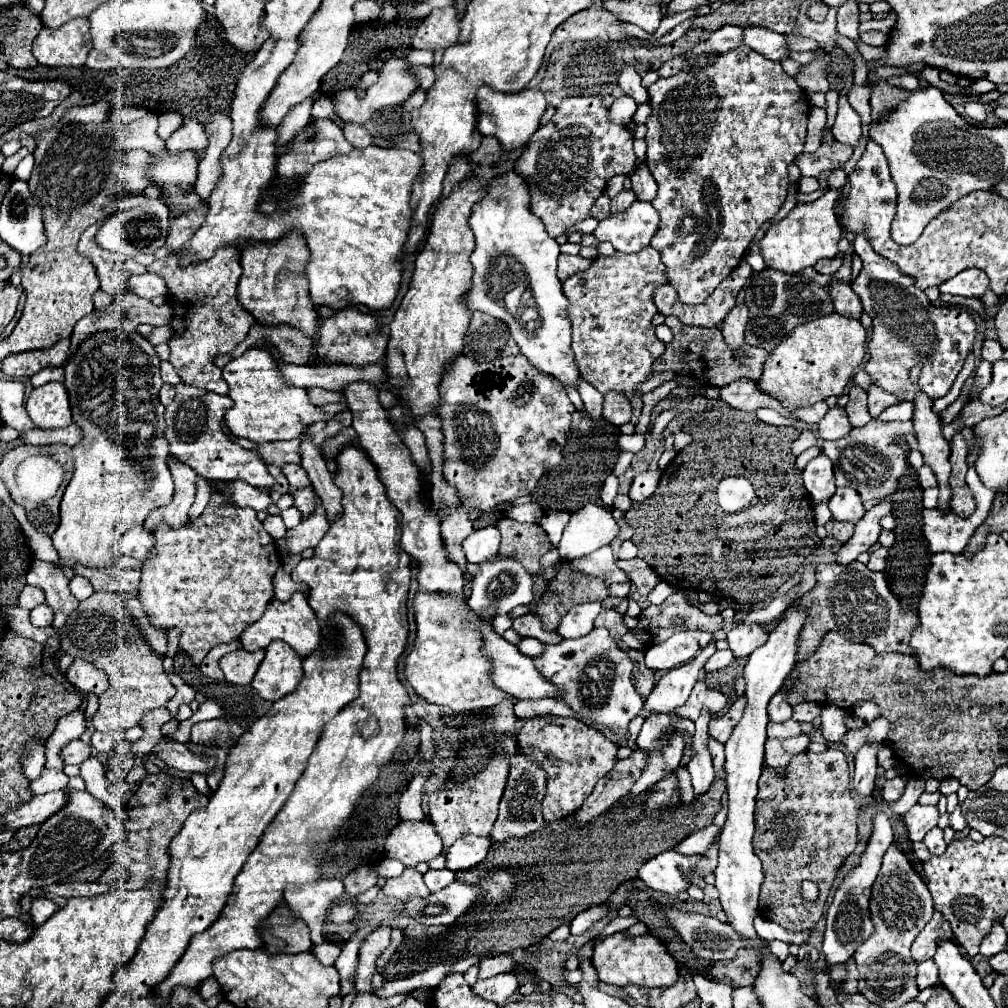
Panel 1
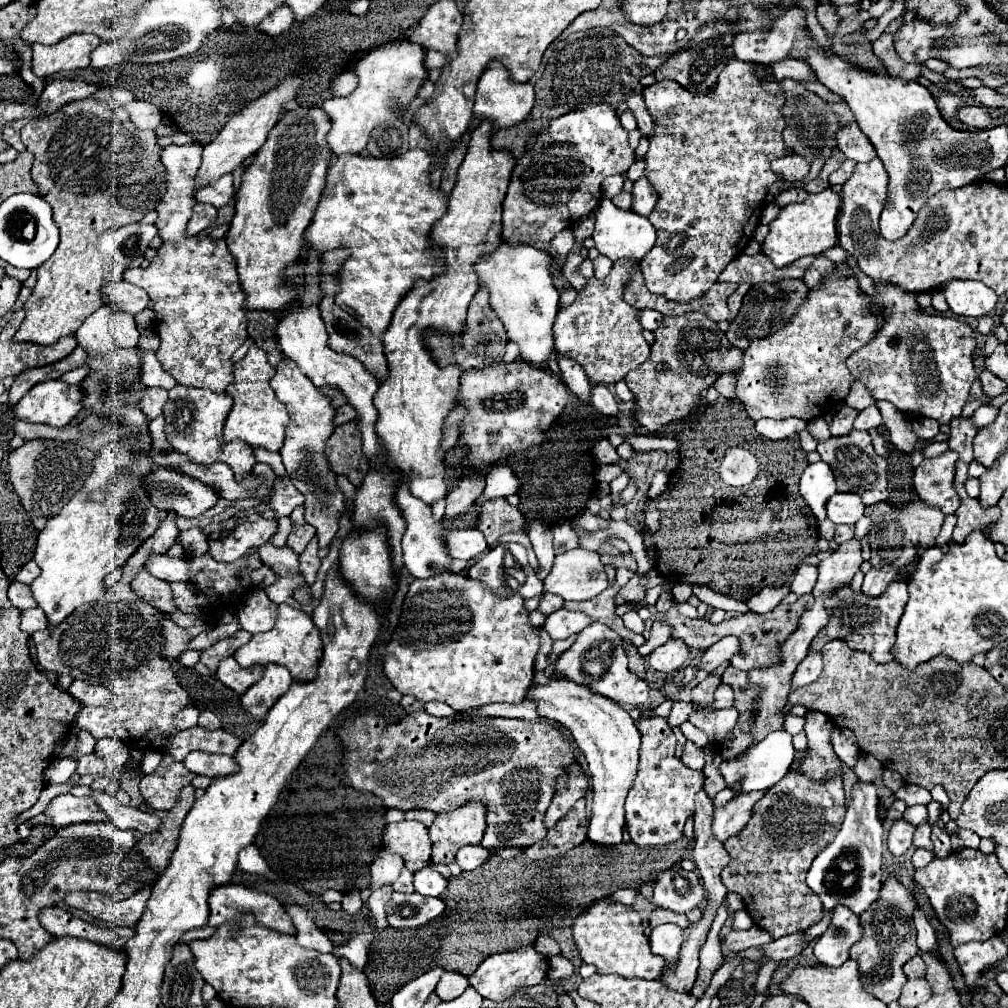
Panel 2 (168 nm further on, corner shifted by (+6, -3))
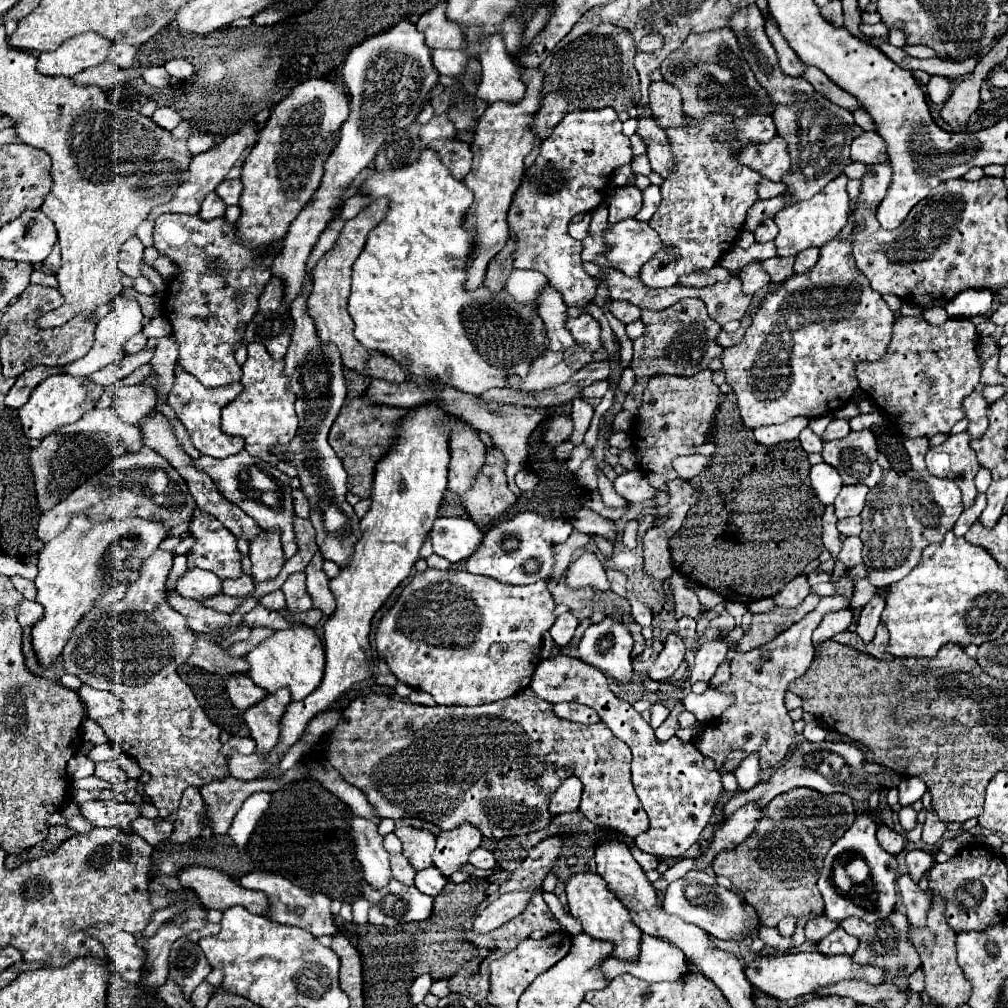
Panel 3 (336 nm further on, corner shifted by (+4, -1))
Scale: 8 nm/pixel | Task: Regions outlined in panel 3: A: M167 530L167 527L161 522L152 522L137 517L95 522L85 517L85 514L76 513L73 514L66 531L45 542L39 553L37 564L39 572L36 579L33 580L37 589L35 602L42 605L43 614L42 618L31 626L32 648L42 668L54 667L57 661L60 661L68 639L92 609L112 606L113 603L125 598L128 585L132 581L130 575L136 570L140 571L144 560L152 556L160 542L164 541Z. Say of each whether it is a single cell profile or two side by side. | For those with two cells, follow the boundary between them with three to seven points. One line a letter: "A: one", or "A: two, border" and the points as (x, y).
A: one

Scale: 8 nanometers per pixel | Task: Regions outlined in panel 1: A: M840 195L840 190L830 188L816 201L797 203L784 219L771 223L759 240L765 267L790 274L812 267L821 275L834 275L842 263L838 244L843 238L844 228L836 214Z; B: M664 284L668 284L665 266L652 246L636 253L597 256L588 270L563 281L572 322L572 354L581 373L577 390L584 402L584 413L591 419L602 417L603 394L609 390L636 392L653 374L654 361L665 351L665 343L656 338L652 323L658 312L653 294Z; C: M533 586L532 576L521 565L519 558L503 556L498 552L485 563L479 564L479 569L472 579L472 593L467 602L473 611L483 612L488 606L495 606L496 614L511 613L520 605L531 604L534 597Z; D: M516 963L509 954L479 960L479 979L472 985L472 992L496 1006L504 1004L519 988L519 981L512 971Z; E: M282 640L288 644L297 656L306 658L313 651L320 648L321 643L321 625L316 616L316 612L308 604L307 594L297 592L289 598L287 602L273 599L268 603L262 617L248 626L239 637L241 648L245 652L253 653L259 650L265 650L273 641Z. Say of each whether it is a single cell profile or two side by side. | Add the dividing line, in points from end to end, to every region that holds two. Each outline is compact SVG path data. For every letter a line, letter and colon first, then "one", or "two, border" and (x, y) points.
A: two, border (838, 256), (820, 258), (810, 266)
B: two, border (581, 375), (591, 383), (602, 394)
C: one
D: two, border (512, 973), (504, 972), (486, 979), (479, 979)
E: one

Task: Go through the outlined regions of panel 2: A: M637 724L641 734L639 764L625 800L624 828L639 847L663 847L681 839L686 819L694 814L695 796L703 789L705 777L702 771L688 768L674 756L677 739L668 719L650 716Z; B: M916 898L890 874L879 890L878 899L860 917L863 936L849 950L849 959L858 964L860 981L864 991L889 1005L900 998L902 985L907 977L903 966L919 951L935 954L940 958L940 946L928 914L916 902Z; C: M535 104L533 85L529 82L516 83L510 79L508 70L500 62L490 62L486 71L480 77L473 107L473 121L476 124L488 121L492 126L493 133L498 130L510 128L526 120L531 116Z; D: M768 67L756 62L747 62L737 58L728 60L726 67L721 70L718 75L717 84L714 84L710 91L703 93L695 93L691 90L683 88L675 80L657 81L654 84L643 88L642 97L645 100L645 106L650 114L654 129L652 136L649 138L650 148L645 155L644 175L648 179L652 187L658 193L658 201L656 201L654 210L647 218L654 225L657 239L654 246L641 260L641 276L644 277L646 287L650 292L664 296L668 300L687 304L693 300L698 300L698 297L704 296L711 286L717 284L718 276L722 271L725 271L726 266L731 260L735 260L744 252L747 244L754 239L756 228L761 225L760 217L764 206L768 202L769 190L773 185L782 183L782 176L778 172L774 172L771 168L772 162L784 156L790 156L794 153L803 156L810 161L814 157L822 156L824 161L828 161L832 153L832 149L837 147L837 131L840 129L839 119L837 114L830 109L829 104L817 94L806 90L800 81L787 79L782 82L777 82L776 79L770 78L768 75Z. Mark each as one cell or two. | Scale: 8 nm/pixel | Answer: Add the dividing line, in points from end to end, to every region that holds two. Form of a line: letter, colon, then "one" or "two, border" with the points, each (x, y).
A: one
B: two, border (919, 907), (913, 912), (916, 944), (919, 950)
C: one
D: two, border (781, 82), (784, 95), (782, 110), (788, 122), (782, 136), (785, 145), (794, 152)

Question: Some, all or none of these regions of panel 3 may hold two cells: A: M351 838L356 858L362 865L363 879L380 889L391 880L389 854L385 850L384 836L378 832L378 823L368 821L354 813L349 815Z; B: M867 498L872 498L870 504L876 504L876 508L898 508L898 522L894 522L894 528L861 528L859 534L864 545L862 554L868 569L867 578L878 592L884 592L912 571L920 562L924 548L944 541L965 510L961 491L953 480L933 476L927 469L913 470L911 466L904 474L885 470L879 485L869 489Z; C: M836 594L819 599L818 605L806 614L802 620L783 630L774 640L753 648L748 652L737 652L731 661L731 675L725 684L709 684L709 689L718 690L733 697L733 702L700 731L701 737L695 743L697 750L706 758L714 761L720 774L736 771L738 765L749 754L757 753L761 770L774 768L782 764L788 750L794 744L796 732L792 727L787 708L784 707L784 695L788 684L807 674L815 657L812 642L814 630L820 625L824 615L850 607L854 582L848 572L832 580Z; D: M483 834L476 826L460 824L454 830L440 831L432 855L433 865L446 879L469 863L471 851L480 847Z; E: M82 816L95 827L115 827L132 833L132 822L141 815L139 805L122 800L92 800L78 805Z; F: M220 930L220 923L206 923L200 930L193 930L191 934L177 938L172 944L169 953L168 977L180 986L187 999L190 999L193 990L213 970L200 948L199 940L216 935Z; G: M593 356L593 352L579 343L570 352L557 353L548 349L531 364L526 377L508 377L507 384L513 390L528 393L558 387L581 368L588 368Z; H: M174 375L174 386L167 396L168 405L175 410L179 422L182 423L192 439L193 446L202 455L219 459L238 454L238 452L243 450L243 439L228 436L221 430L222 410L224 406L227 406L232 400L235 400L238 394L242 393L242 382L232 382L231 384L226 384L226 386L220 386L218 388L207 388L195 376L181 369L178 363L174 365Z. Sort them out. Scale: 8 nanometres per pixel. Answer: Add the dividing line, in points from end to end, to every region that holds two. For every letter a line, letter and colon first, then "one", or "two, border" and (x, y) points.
A: one
B: one
C: one
D: one
E: one
F: one
G: one
H: one

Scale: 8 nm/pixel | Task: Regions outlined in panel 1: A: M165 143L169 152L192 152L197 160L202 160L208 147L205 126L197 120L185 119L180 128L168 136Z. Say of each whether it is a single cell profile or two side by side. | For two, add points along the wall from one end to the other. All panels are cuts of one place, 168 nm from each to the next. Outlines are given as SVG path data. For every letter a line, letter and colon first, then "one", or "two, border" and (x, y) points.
A: one

